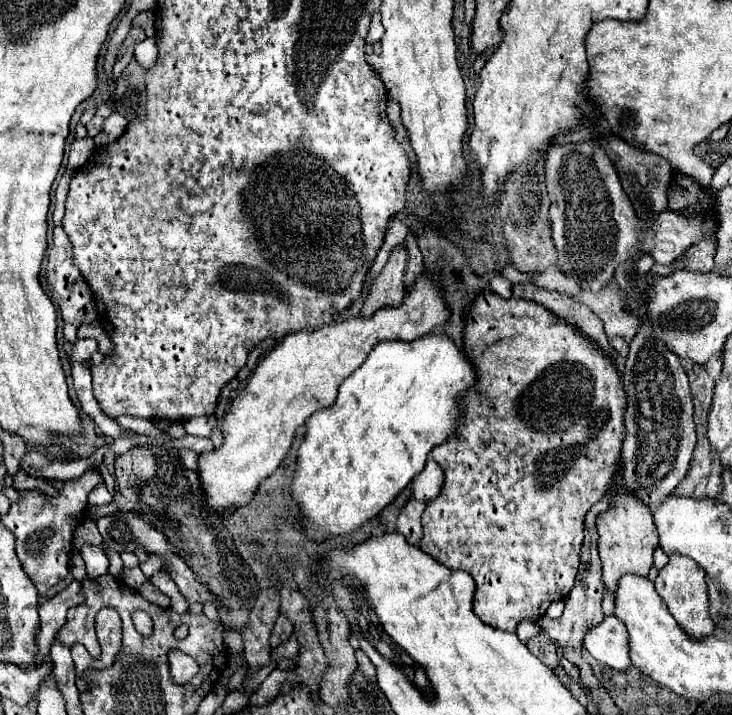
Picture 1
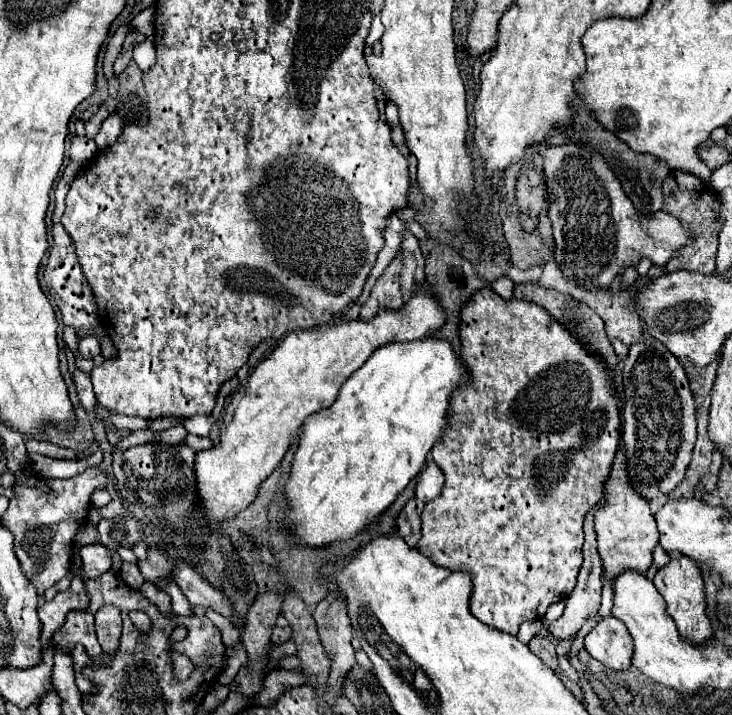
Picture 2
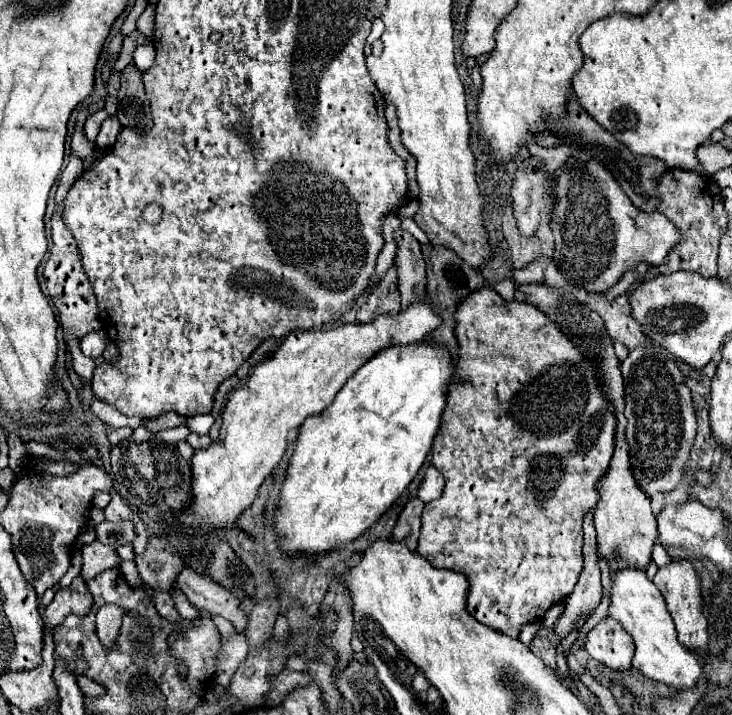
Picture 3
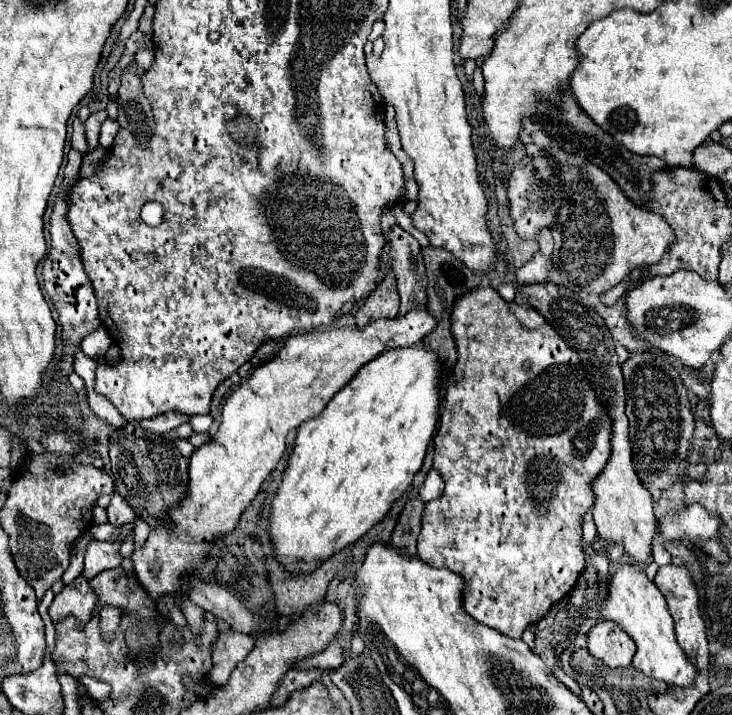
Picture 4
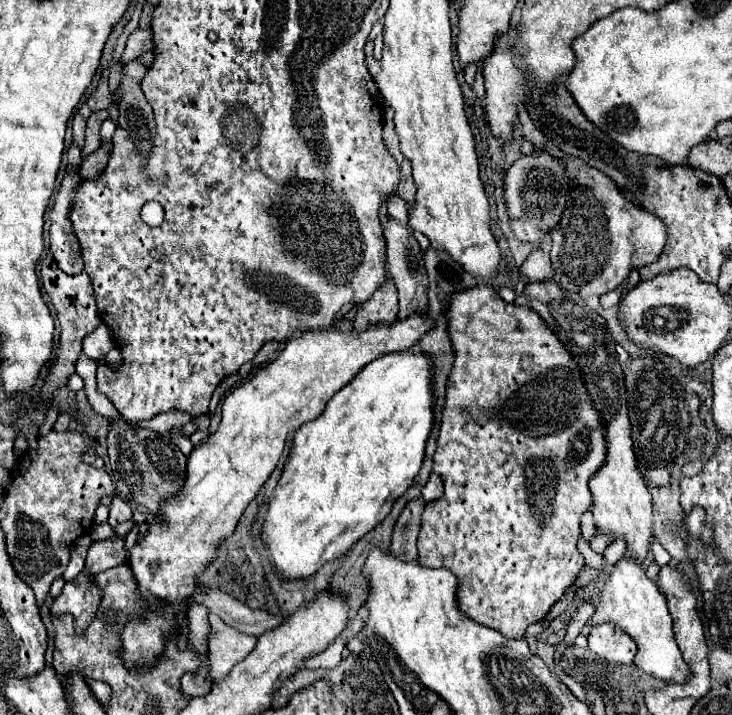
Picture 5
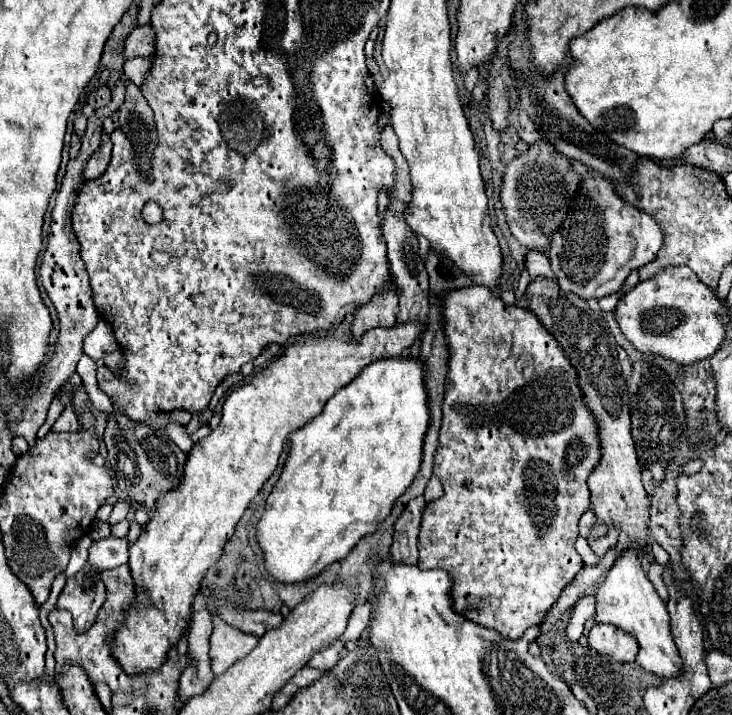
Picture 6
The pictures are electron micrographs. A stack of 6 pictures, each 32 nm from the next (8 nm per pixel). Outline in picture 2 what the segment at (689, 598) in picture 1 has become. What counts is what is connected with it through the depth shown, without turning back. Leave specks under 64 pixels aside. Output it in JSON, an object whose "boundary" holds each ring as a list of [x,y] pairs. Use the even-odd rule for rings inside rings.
{"boundary":[[[672,554],[670,562],[658,570],[654,578],[654,586],[662,594],[662,598],[668,604],[668,612],[674,618],[680,636],[684,640],[690,640],[694,644],[706,642],[712,636],[712,622],[706,616],[706,594],[704,594],[704,580],[702,580],[702,570],[698,564],[682,554]]]}

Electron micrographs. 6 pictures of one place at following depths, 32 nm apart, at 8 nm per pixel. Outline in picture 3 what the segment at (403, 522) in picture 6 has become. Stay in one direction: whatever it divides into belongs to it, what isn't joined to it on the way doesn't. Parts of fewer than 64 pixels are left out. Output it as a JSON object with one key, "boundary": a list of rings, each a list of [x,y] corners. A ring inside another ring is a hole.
{"boundary":[[[410,498],[404,506],[404,510],[398,516],[396,528],[392,532],[394,540],[402,540],[406,542],[406,546],[410,550],[416,550],[418,538],[420,538],[420,514],[422,514],[424,502],[418,498]]]}

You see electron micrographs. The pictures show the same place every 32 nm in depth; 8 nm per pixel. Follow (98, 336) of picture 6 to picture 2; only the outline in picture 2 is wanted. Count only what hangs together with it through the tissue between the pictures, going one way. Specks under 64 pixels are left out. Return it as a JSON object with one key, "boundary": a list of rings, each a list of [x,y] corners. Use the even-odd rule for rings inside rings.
{"boundary":[[[86,336],[78,340],[78,354],[82,358],[94,358],[96,354],[101,353],[101,344],[96,336]]]}

